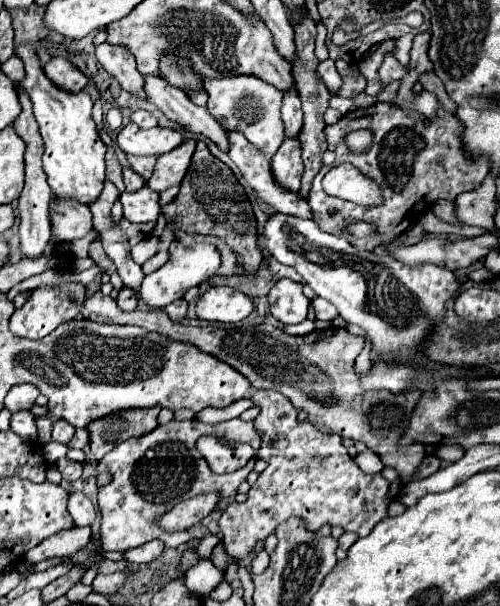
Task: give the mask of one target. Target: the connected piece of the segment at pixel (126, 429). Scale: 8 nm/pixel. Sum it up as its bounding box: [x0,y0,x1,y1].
[86,406,160,460]

